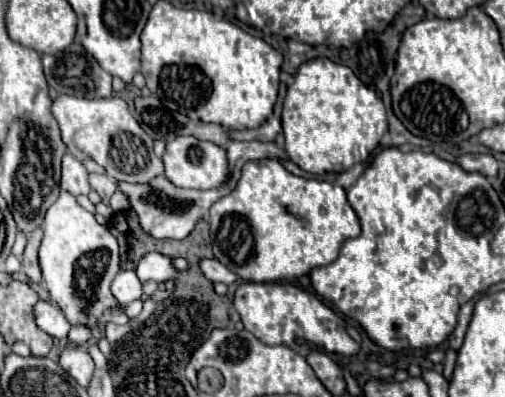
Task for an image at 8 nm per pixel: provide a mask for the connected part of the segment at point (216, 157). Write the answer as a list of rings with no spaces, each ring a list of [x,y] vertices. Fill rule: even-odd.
[[[179,136],[173,142],[167,142],[163,162],[167,180],[171,180],[179,188],[197,188],[197,190],[219,188],[229,176],[227,150],[219,144],[197,140],[195,136]]]

